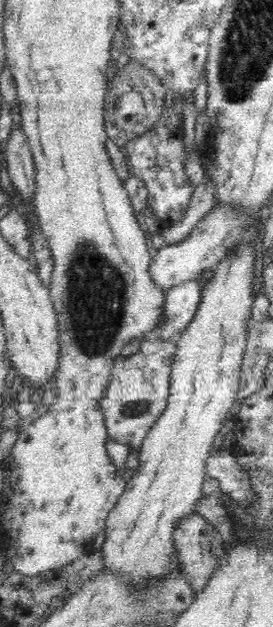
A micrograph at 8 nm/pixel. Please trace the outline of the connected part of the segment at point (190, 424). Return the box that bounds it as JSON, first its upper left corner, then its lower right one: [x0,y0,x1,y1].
[102,251,257,582]

